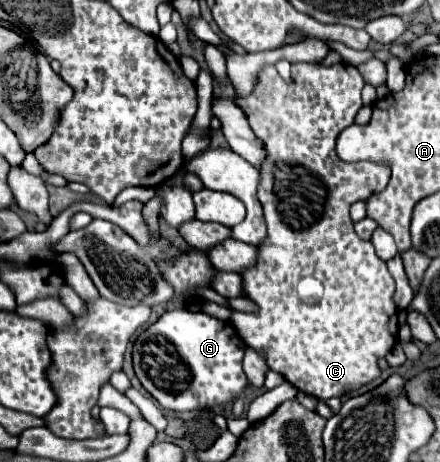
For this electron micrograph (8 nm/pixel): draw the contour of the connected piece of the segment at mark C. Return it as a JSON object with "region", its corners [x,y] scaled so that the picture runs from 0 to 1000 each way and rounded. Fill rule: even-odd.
{"region":[[[677,134],[664,139],[659,173],[641,173],[614,139],[586,156],[586,177],[564,208],[532,208],[532,221],[550,234],[573,286],[600,307],[605,325],[605,342],[591,359],[586,433],[600,450],[609,506],[582,532],[582,571],[545,589],[550,632],[586,671],[527,675],[523,701],[564,753],[600,762],[614,801],[641,810],[677,844],[727,866],[782,857],[782,848],[814,844],[859,818],[859,779],[868,779],[905,736],[905,671],[891,654],[895,602],[877,567],[855,554],[845,524],[823,519],[805,502],[791,463],[805,437],[832,433],[855,411],[868,416],[882,403],[886,359],[841,346],[795,355],[764,338],[764,299],[782,277],[805,268],[805,251],[823,234],[823,186],[827,169],[814,147],[782,134],[759,143]],[[695,597],[723,602],[736,619],[732,645],[714,658],[695,658],[677,641],[677,610]]]}

